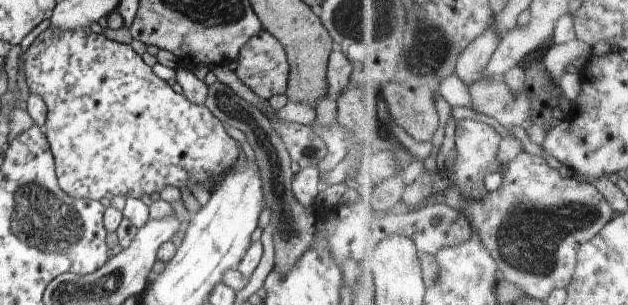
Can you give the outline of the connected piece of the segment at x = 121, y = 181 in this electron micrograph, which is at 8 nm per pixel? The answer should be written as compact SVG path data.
M82 28L74 31L65 31L64 33L46 30L34 40L34 43L23 55L24 72L30 93L39 95L47 105L47 120L41 130L47 137L54 161L55 174L60 189L71 198L78 201L100 201L102 198L109 200L115 196L122 195L141 199L146 194L157 197L160 190L166 185L187 186L190 190L192 182L203 185L209 192L213 189L215 182L224 175L232 164L237 162L240 156L241 144L230 136L226 128L216 119L216 116L210 112L205 105L196 105L188 101L183 94L177 94L170 87L168 82L161 80L153 68L148 66L143 60L143 56L134 52L131 45L119 44L108 40L103 34L95 34L91 28Z

